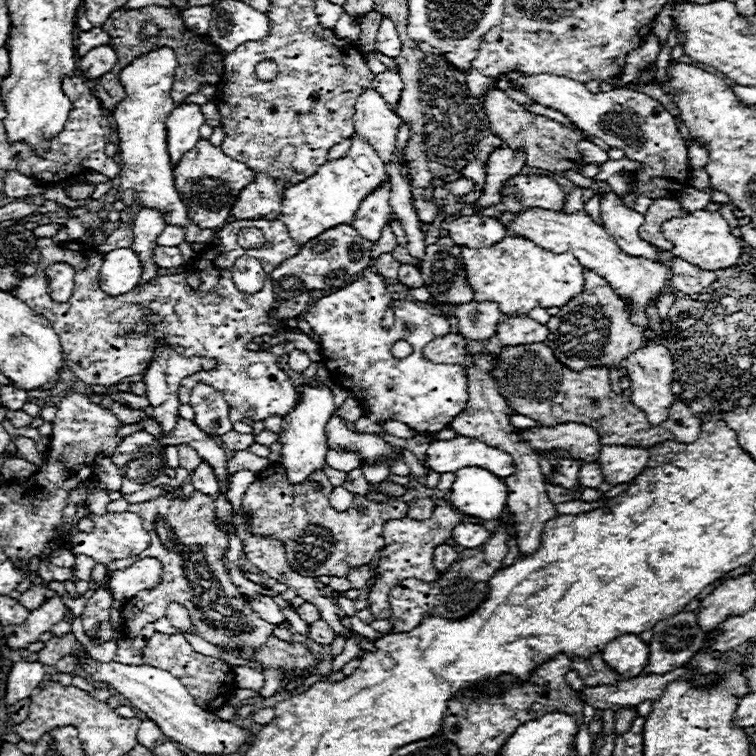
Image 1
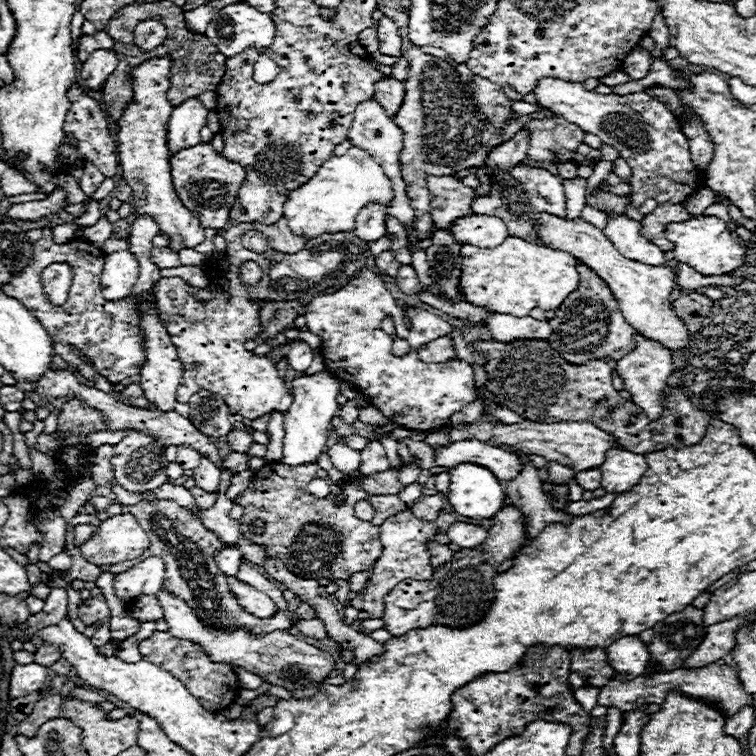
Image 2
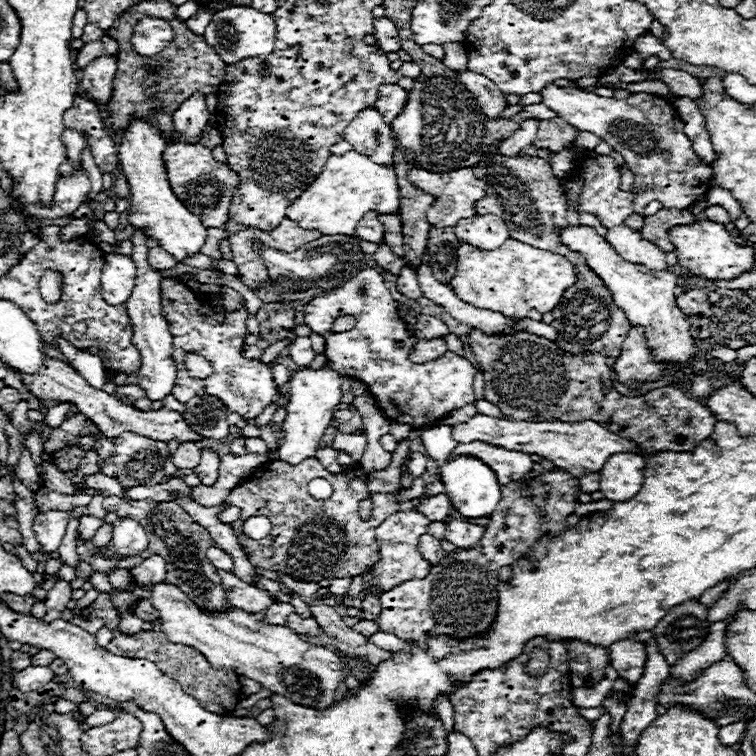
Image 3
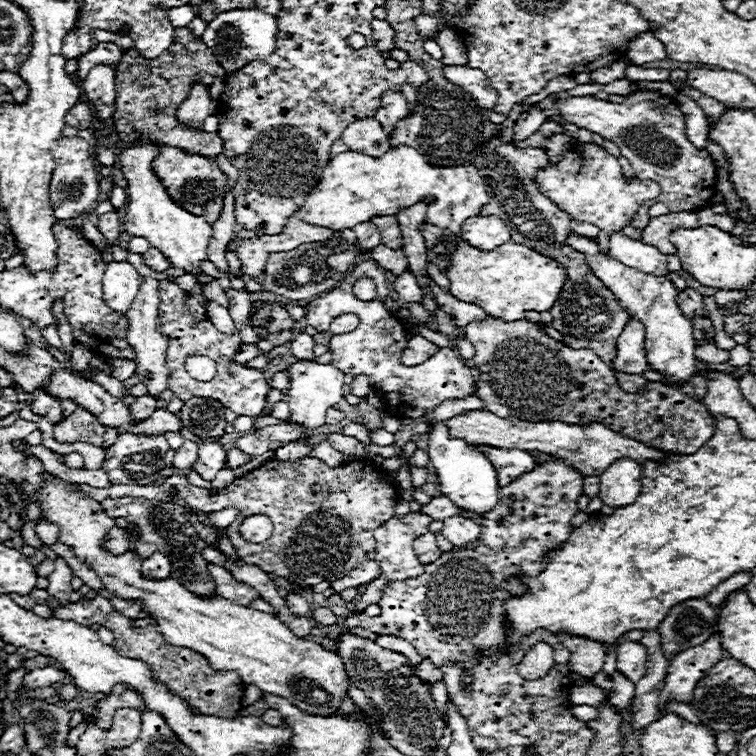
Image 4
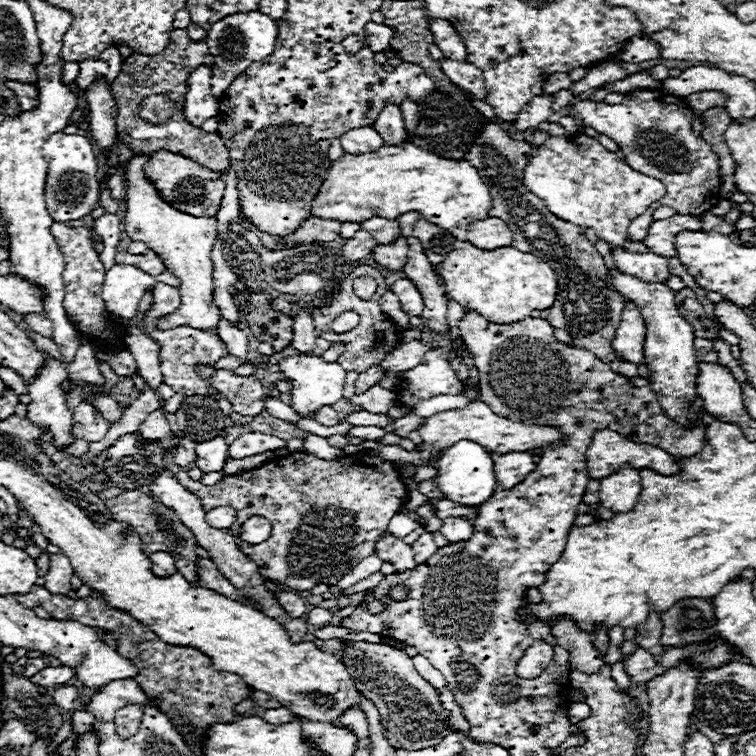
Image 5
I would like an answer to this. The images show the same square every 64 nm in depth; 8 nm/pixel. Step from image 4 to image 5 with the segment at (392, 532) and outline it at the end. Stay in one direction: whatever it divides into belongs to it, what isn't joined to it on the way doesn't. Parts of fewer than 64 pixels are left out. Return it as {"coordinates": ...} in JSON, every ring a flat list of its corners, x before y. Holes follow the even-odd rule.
{"coordinates":[[384,530,384,532,378,536,376,556,378,556,382,562,390,562,390,564,396,568,396,572,414,570,414,568,418,566,416,560,414,560,414,554,412,554,412,546,406,544,402,538,392,536,388,530]]}

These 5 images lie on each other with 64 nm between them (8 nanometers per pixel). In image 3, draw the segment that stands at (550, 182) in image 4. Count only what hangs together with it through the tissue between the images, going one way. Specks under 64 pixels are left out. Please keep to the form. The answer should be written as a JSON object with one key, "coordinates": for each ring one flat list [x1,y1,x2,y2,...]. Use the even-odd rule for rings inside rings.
{"coordinates":[[594,154,592,158,584,158,578,166,578,176,584,178,584,188,580,192,580,212,592,212,596,214,606,228,622,224,634,210,634,190,620,190,620,174,616,170,616,162,612,156,600,156]]}

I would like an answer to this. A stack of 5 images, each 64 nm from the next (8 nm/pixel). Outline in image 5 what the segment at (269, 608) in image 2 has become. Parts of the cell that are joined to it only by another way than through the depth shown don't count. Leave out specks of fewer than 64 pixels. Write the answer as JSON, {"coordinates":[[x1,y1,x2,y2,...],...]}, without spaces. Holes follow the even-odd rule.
{"coordinates":[[198,558,198,566,200,566,200,582,202,586,208,586,210,590,218,590,218,594,226,594,226,598,234,598,238,602,246,602,248,598,236,590,224,576,222,572,216,568,216,564,208,558]]}

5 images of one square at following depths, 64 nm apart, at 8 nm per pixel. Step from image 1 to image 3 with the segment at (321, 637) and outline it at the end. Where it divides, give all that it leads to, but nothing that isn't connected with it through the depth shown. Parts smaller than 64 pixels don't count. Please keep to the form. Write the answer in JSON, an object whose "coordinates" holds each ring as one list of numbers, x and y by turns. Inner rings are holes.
{"coordinates":[[292,614,288,616,288,626,296,632,296,634,306,634,306,636,318,636,322,630,320,630,320,624,314,620,314,618,302,618,298,614]]}

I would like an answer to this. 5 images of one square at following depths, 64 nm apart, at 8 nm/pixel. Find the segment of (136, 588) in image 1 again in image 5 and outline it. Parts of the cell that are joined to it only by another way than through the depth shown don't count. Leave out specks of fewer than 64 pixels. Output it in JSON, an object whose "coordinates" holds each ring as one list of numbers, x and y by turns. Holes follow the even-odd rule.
{"coordinates":[[154,552,150,554,150,562,152,562,152,574,154,576,170,576,176,572,176,566,174,566,174,558,166,552]]}

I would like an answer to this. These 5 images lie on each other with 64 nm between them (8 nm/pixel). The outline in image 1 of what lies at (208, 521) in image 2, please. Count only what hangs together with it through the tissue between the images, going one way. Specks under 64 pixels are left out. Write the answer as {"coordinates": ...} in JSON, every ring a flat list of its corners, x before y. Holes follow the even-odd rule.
{"coordinates":[[248,450,236,451,233,458,228,461,227,470,230,475,247,469,253,472,261,472,272,463,268,458,262,458,252,454],[220,494,220,498,218,498,214,504,216,504,216,518,224,518,224,520,230,524,230,530,234,532,234,524,232,524,232,518,230,518,232,506,230,506,227,497]]}

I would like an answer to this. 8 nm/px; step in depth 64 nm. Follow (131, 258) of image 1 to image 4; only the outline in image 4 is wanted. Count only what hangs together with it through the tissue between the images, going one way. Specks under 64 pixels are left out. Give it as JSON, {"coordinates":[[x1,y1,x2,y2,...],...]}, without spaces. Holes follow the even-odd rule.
{"coordinates":[[108,262,106,272,102,278,102,298,104,302,114,308,126,312,138,292,138,270,130,262]]}

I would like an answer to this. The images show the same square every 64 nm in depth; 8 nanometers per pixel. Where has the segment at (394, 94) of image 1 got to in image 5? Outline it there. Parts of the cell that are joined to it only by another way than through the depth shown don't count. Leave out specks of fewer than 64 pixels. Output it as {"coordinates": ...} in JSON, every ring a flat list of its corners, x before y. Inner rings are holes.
{"coordinates":[[386,104,374,122,376,130,382,134,384,142,390,146,398,146,404,142,404,120,398,104]]}

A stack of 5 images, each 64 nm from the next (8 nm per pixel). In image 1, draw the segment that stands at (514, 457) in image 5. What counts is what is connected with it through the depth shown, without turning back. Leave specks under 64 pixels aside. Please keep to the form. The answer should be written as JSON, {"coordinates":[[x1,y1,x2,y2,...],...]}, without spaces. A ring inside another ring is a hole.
{"coordinates":[[456,436,452,440,436,440,426,450,426,466,432,472,456,472,466,466,490,470,494,476,504,478,514,474,514,460,500,448,488,446,478,438]]}

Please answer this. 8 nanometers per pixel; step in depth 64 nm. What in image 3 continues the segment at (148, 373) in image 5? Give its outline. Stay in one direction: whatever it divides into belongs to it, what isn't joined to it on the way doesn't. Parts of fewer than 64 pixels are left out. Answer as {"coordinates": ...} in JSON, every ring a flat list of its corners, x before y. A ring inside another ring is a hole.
{"coordinates":[[136,228,130,242,134,244,132,248,132,258,138,266,138,278,136,278,136,286,126,302,130,320,132,320,132,328,134,328,134,344,140,350,142,356,142,366,136,372,136,376,140,378,140,386,146,390,146,396,150,400,164,400,168,394,172,394,172,388,176,384,176,362,172,358,172,336,168,332,168,324,162,318,162,306,160,306,160,272,154,270,146,260,148,260,148,246,146,246,148,234,146,230]]}

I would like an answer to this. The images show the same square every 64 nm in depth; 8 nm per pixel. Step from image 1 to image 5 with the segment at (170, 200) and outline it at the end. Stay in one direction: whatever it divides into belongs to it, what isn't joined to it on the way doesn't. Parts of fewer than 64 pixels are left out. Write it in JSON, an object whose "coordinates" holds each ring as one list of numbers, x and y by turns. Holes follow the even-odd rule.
{"coordinates":[[136,154,128,160,124,178,126,178,126,216,124,216,124,232,132,240,142,240,154,250,164,262,166,270,182,280,180,308,158,320,160,328,174,328,180,324,190,324,194,328,216,328,220,320,220,310,214,306,212,290,214,290,214,264,210,260,210,250,216,240,216,218,198,218,184,214,172,208,156,186,144,174,144,166,150,160,150,154]]}

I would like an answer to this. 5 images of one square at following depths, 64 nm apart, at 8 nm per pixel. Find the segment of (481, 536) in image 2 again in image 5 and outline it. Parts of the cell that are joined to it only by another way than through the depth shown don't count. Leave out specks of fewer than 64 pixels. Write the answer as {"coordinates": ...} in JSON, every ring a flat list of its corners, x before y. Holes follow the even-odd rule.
{"coordinates":[[444,518,440,532,450,540,450,542,466,542,474,534,474,526,466,518]]}

